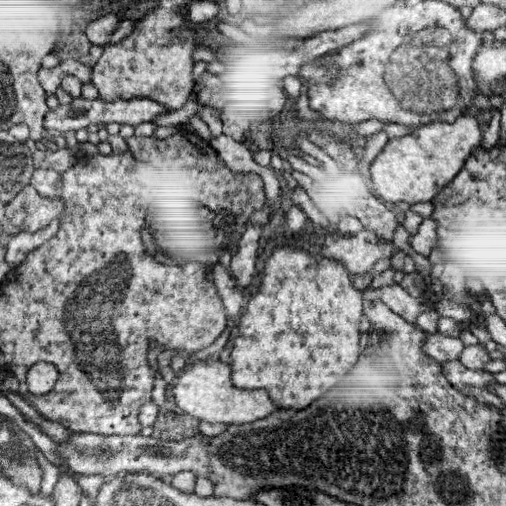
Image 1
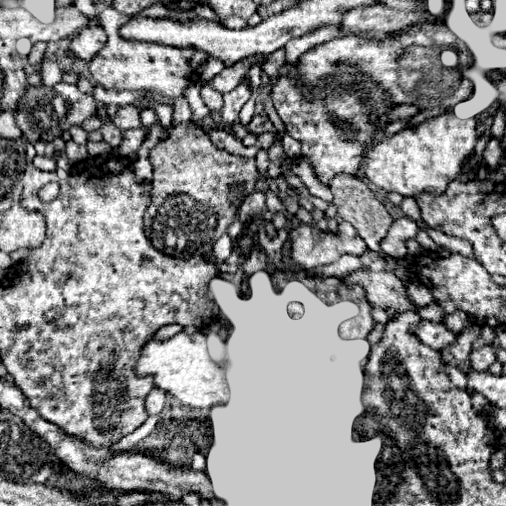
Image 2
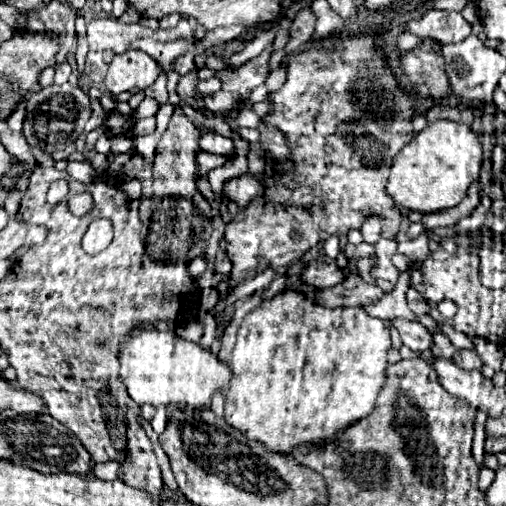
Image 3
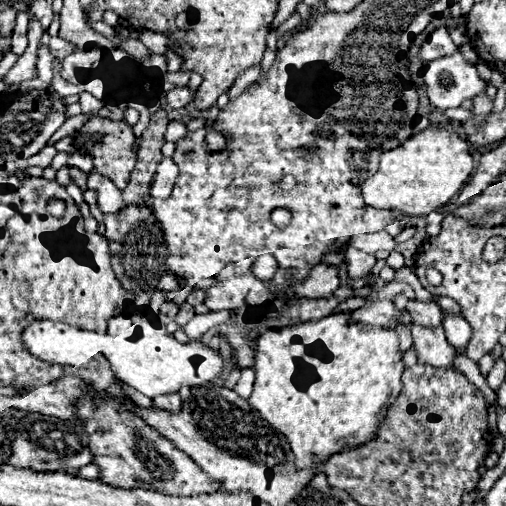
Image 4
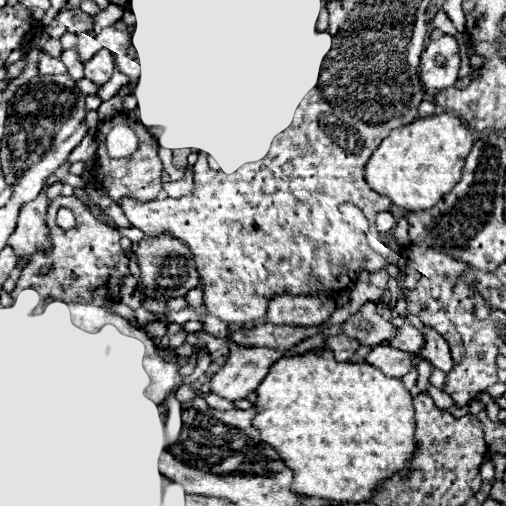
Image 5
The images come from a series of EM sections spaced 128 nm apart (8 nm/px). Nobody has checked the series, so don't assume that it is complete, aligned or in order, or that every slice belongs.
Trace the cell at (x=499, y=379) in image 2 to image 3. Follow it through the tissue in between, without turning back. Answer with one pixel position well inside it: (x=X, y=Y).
(x=470, y=385)

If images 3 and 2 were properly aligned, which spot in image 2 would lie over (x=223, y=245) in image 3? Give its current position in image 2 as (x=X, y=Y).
(x=222, y=246)

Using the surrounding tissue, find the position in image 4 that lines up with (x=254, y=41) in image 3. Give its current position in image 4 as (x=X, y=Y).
(x=247, y=43)

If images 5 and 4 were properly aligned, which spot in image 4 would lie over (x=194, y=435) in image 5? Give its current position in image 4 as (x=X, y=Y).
(x=210, y=416)

